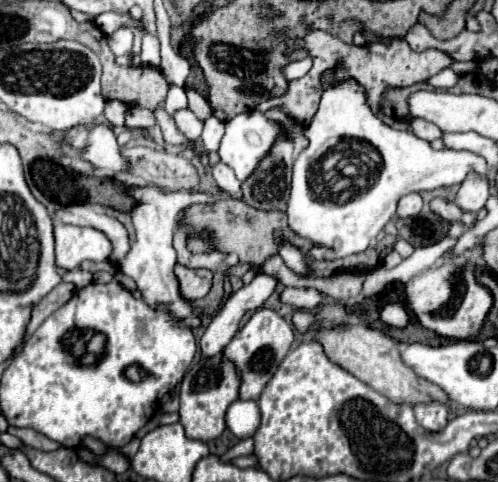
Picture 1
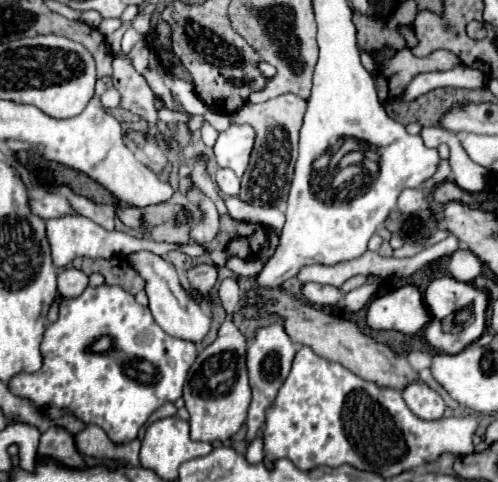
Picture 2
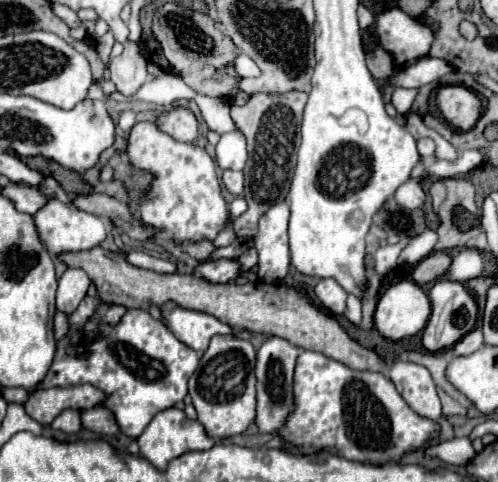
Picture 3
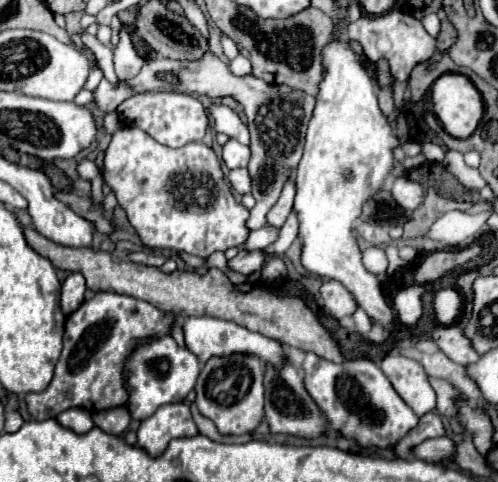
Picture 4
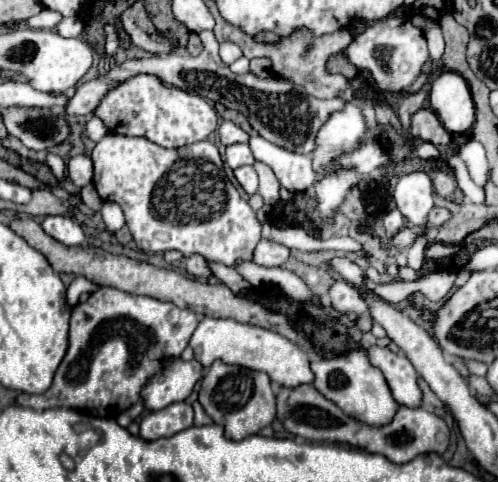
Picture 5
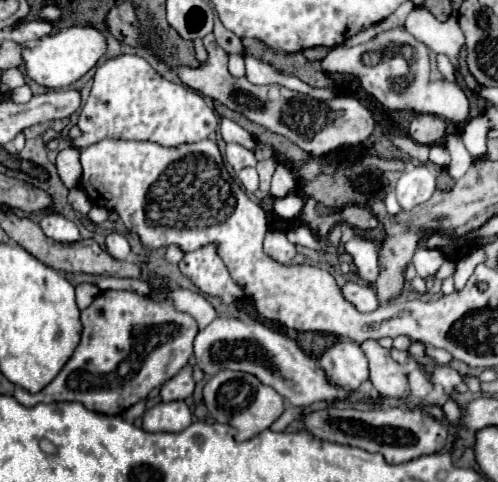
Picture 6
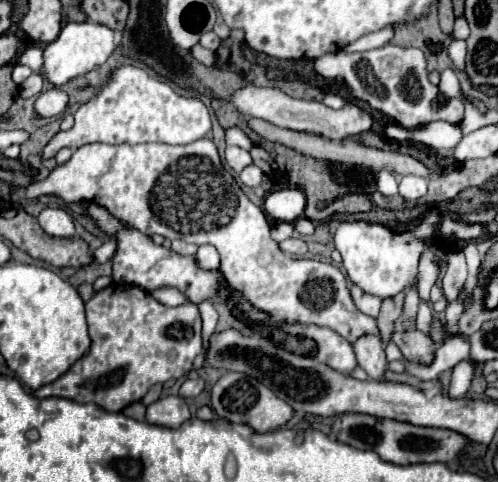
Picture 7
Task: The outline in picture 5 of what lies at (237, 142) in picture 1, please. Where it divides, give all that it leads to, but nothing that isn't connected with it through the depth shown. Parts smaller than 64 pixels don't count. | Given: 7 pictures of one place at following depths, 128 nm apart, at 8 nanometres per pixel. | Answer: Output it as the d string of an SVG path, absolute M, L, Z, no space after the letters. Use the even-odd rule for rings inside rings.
M232 144L226 148L226 162L232 170L246 166L246 164L254 164L254 156L250 152L248 144Z

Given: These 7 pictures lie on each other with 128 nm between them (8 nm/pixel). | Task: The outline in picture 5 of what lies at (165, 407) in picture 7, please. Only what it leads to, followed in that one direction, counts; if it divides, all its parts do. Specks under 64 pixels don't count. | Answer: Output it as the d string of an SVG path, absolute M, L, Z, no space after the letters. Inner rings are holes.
M186 402L170 404L162 410L148 412L140 422L140 438L156 440L160 436L172 436L194 424L192 406Z

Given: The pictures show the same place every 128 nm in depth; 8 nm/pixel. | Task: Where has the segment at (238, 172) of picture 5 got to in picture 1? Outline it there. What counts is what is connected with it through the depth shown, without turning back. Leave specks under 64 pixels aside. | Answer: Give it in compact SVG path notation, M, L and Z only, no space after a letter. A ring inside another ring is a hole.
M218 162L218 164L212 168L212 176L214 176L216 184L220 186L220 190L224 190L224 192L228 192L228 194L240 192L240 180L234 176L232 168L228 168L226 164Z

